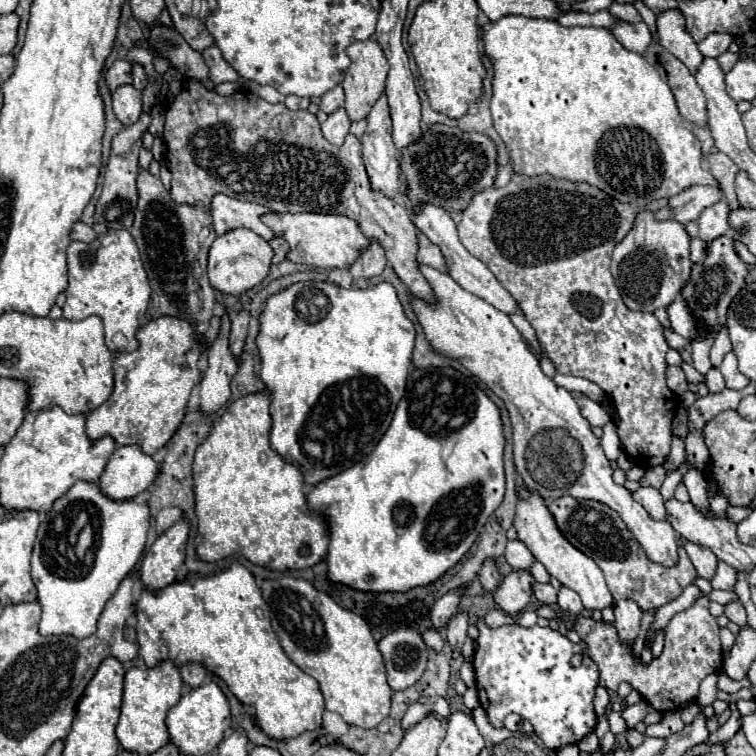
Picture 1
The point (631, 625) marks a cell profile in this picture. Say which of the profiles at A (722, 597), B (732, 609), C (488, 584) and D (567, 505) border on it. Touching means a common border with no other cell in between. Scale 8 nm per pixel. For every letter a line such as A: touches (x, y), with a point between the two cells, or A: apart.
A: apart
B: apart
C: apart
D: touches (633, 601)

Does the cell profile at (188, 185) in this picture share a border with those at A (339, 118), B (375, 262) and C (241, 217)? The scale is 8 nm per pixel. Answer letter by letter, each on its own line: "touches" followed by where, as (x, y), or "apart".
A: touches (330, 141)
B: touches (382, 246)
C: touches (239, 199)

